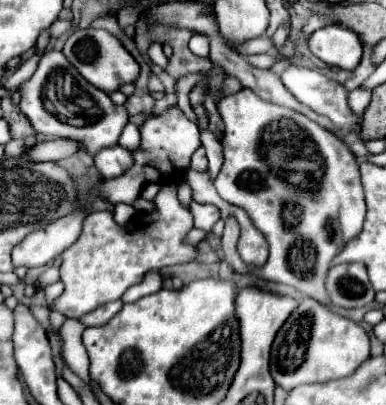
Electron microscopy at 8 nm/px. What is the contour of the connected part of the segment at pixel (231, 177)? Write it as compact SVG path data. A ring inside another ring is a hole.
M242 88L238 94L226 96L218 102L218 114L224 122L224 164L214 180L214 188L228 202L242 206L252 224L264 234L270 256L262 268L250 268L244 264L230 264L238 274L256 274L260 280L288 284L322 304L330 304L324 280L332 258L344 248L344 244L362 232L366 216L364 186L360 182L358 162L348 144L312 122L308 116L288 110L286 106L262 100L250 88Z

